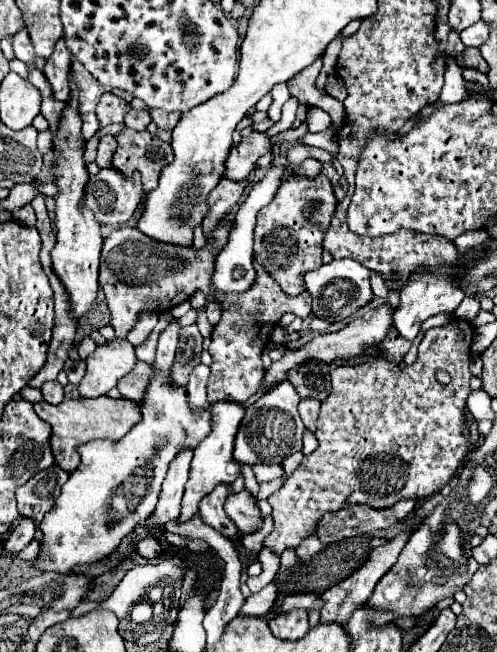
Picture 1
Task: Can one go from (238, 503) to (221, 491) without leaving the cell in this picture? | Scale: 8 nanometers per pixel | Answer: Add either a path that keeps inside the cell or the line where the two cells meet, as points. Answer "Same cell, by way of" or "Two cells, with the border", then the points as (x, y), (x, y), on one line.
Two cells, with the border (230, 495), (225, 499), (224, 512), (239, 528), (239, 531)

